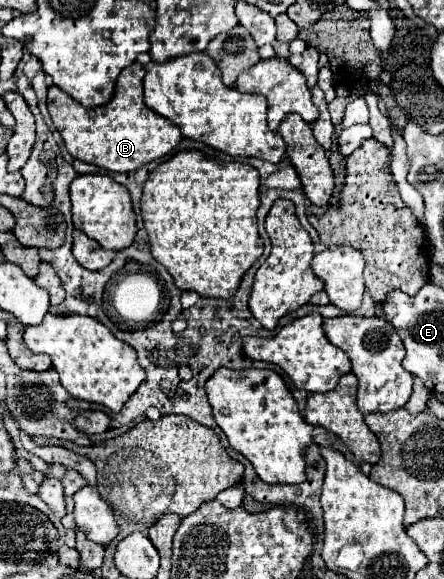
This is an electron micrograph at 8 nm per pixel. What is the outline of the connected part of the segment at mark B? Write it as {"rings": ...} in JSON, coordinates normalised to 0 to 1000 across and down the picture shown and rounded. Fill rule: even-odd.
{"rings":[[[302,107],[279,117],[266,131],[252,173],[221,187],[189,187],[131,149],[108,152],[108,193],[153,263],[167,273],[252,297],[297,297],[342,276],[374,269],[387,256],[396,256],[410,238],[405,221],[378,204],[356,200],[324,180],[324,128],[329,124],[315,107]]]}

